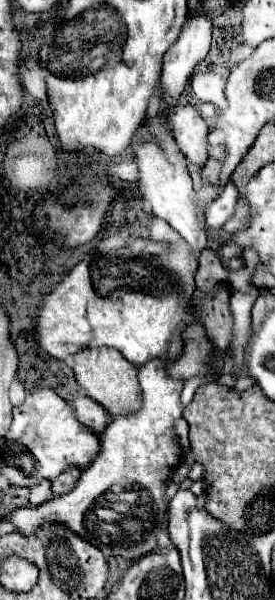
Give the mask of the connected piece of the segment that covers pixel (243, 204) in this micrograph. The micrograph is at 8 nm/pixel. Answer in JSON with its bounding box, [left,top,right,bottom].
[223,199,251,233]

